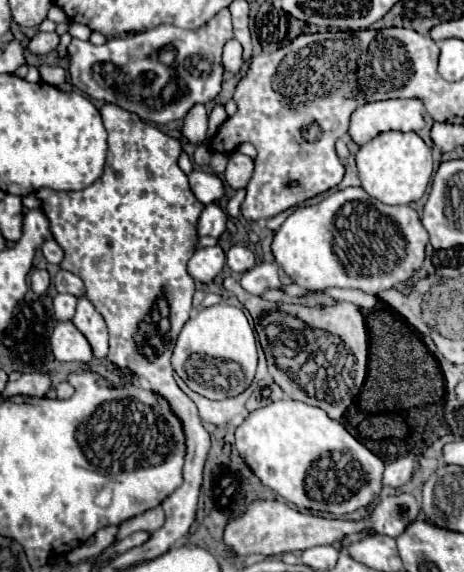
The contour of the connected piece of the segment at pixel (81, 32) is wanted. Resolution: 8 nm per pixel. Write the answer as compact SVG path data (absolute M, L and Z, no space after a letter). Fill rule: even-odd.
M70 22L68 32L73 38L78 38L84 41L89 40L92 33L91 29L89 29L87 25L75 23L75 22Z

